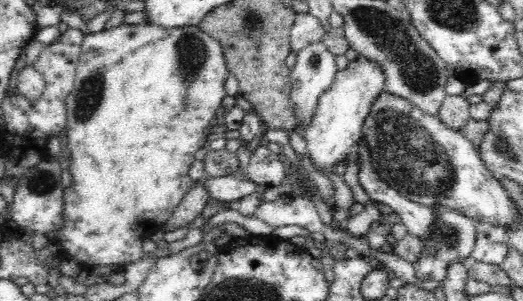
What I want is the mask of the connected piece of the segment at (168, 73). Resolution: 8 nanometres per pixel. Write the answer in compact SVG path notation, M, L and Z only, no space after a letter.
M121 23L119 26L103 29L100 32L88 32L84 36L81 48L81 56L76 66L74 88L66 99L67 127L64 133L65 138L63 138L63 145L66 145L72 157L69 161L72 182L69 187L65 187L63 194L64 206L61 217L64 218L64 222L62 228L47 238L62 246L62 253L57 252L57 256L65 254L65 257L66 255L75 257L77 264L83 268L97 265L120 265L122 267L138 261L145 254L142 247L144 240L150 238L153 232L160 230L166 220L173 218L172 212L176 209L178 202L196 183L189 177L188 171L195 161L195 153L201 147L205 129L210 126L211 120L216 117L217 109L222 107L223 98L227 96L225 79L230 72L220 42L198 26L165 28L149 23Z

